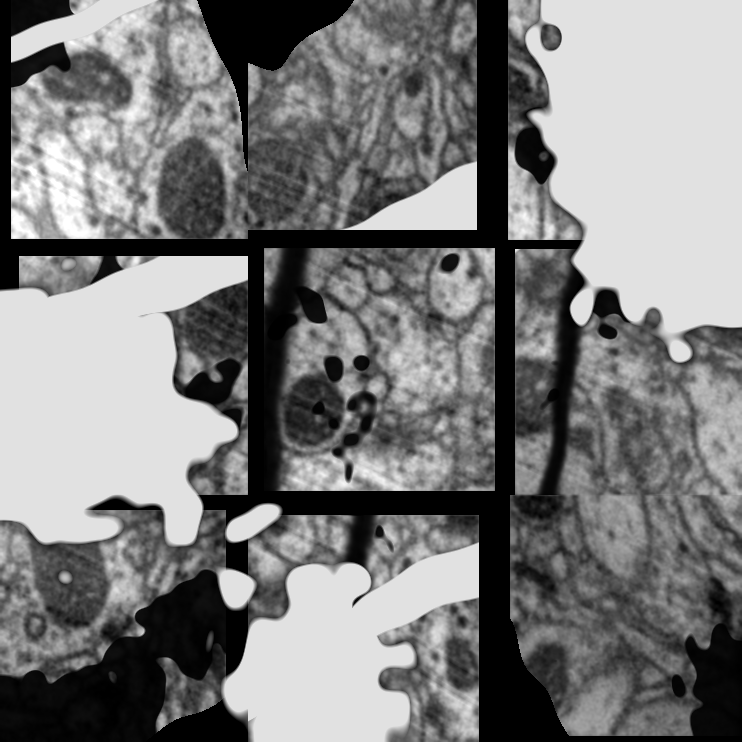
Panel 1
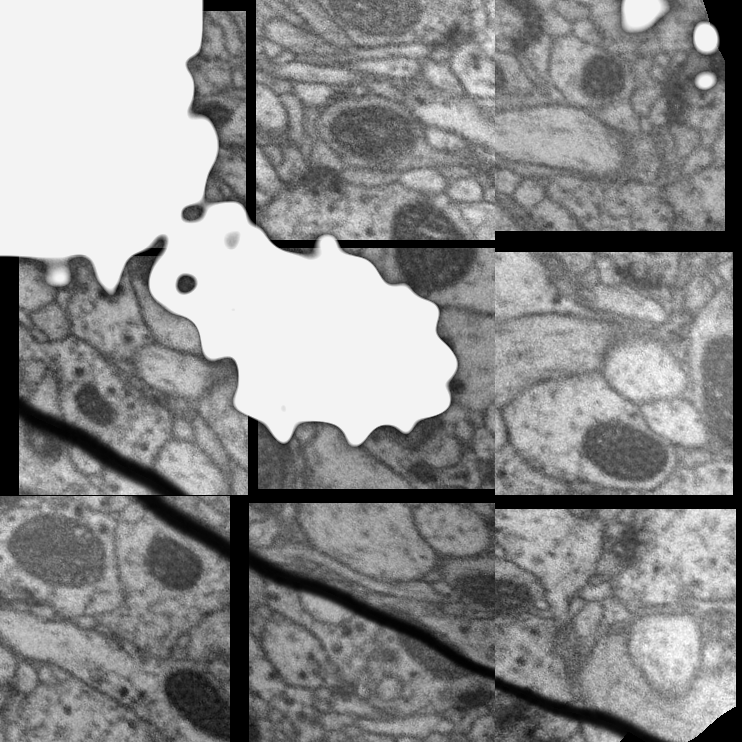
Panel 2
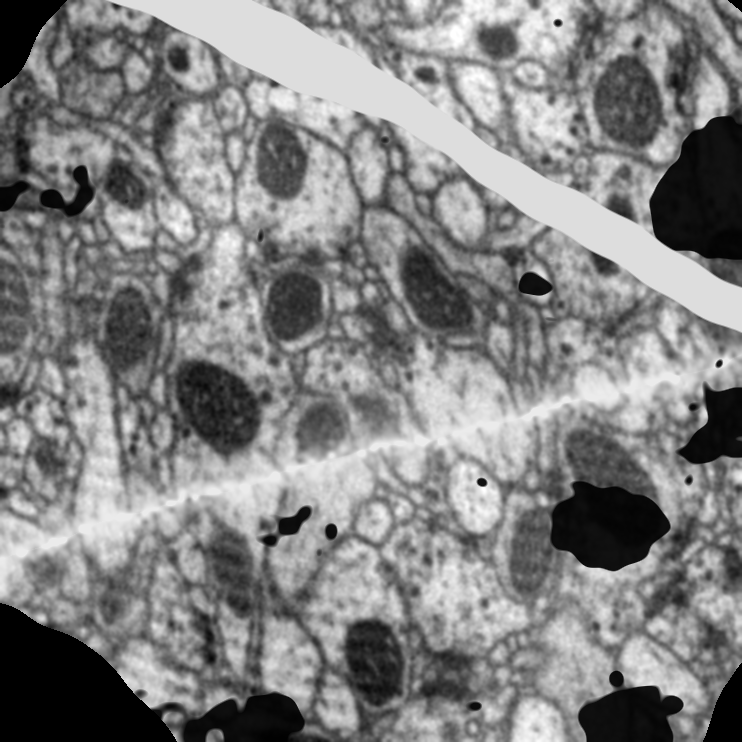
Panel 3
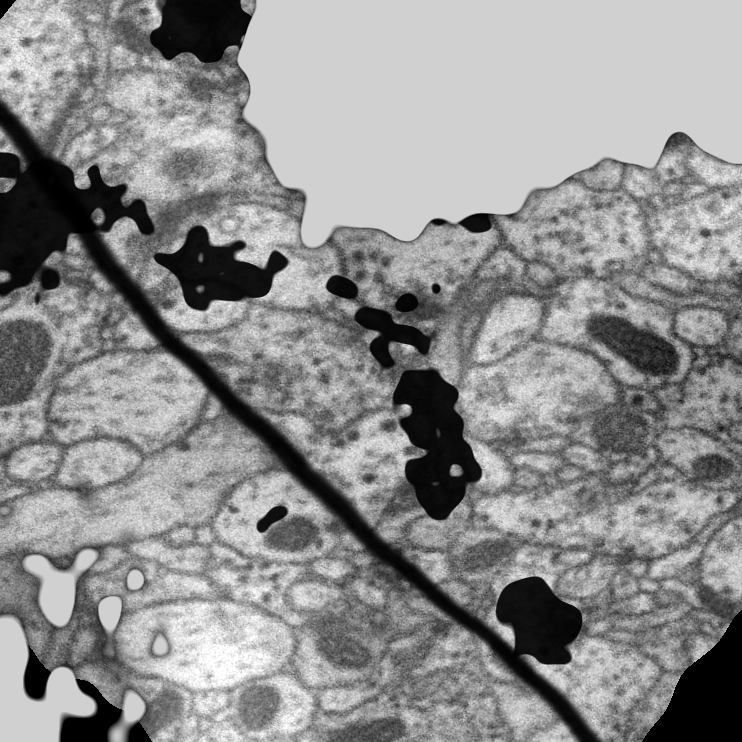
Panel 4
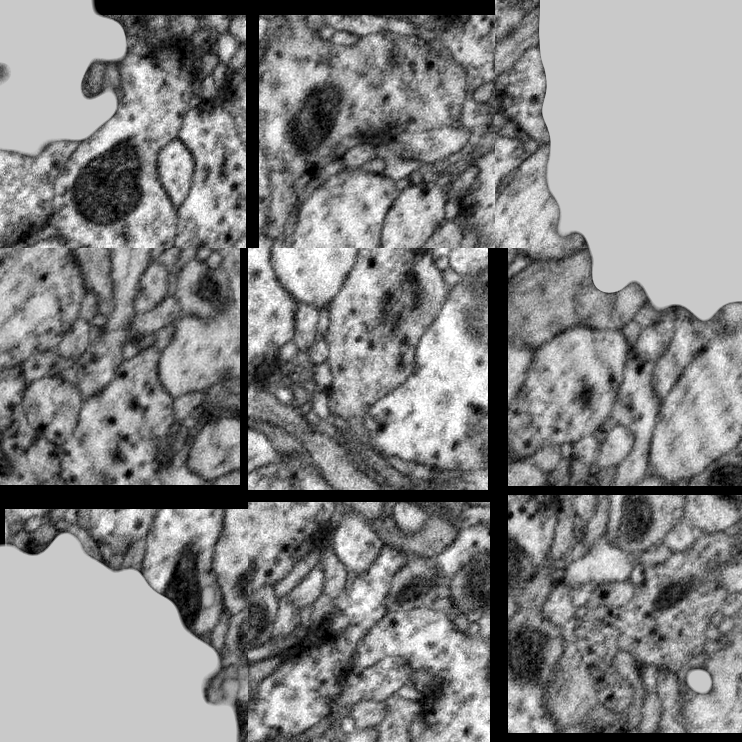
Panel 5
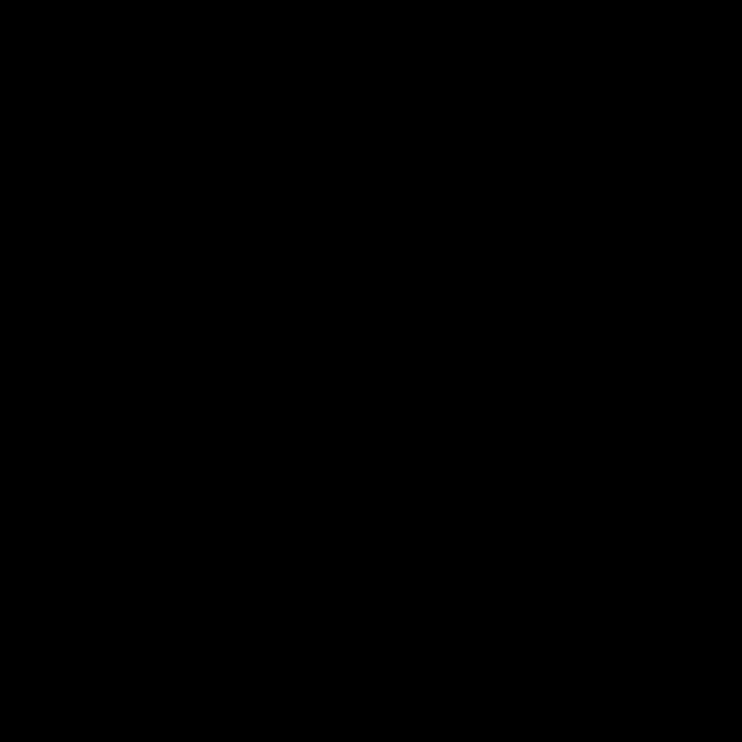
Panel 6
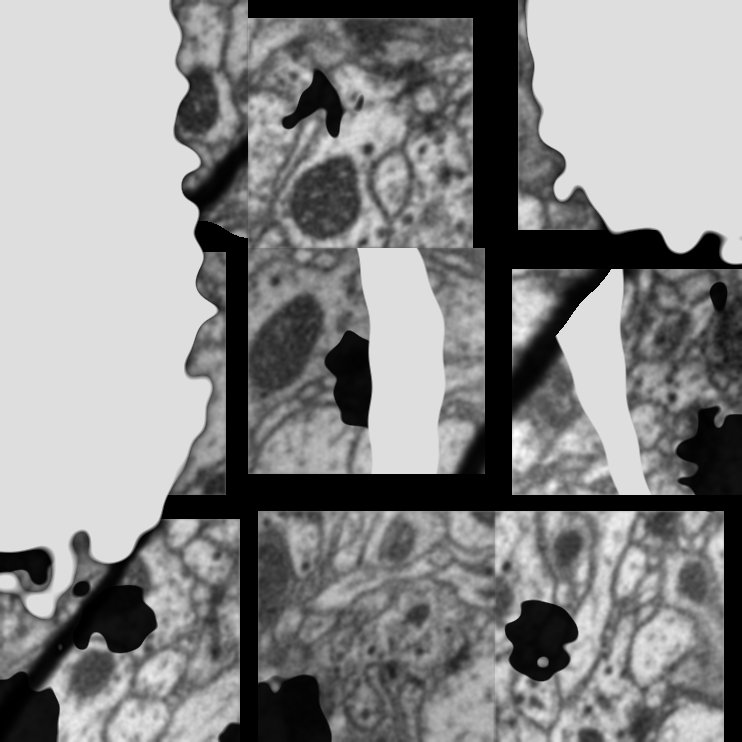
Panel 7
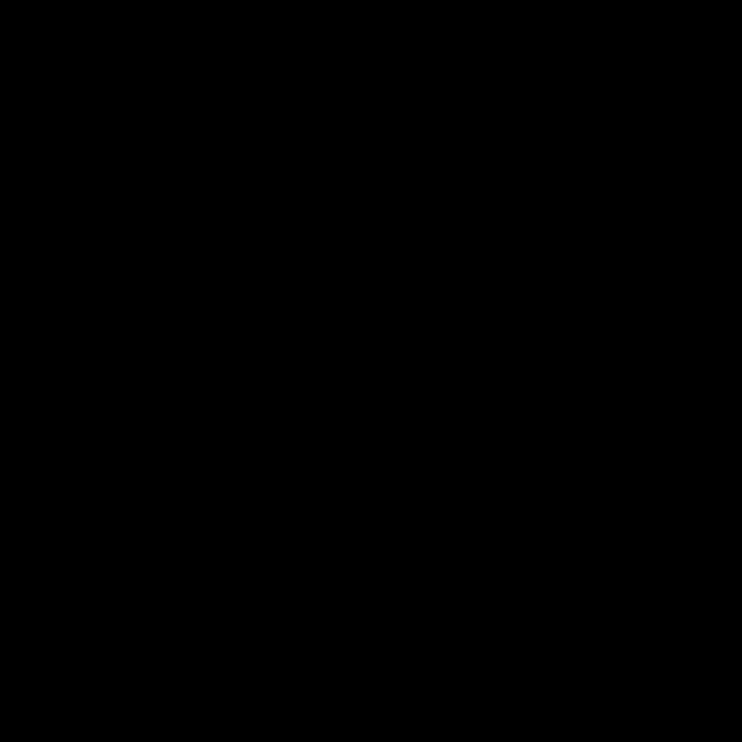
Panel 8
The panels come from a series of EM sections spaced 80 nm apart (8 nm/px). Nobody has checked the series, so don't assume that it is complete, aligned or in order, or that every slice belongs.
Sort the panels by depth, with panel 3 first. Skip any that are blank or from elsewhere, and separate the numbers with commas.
3, 2, 1, 7, 5, 4

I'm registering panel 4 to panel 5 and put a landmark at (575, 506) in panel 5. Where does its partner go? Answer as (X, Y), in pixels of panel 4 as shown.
(382, 597)

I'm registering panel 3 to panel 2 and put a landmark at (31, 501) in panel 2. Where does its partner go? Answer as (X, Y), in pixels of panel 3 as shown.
(585, 69)

